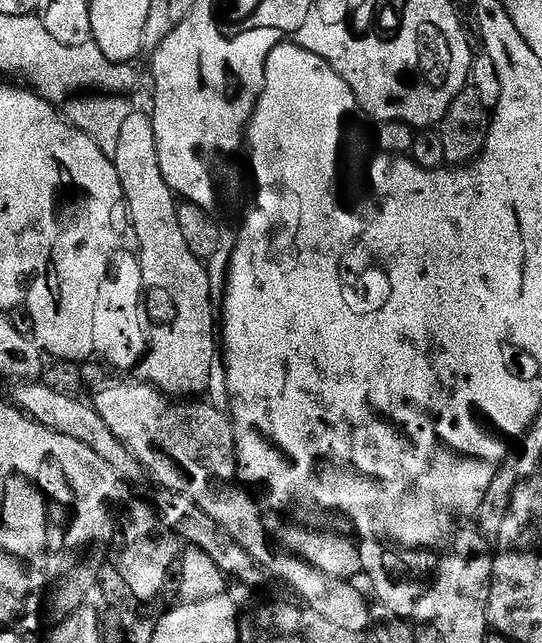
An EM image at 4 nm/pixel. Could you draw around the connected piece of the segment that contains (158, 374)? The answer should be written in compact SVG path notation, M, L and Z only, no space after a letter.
M133 110L123 123L119 135L118 152L114 159L118 178L122 182L124 201L128 203L133 230L138 245L143 299L146 301L146 320L150 325L150 339L146 344L143 360L138 365L139 379L152 384L165 396L196 398L208 388L212 380L212 367L218 364L218 316L212 313L212 280L208 277L205 261L190 254L186 238L178 226L178 200L172 187L162 178L162 166L158 166L158 146L154 138L152 117L147 111Z

